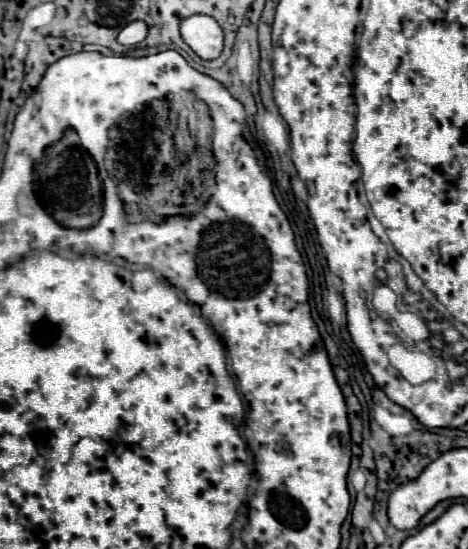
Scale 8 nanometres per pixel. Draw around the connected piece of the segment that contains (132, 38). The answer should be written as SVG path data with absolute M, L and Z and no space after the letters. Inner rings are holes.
M135 20L135 22L131 22L129 26L125 26L121 30L121 34L117 36L117 40L119 40L119 44L135 46L135 44L143 42L145 36L147 36L147 24L141 22L141 20Z

